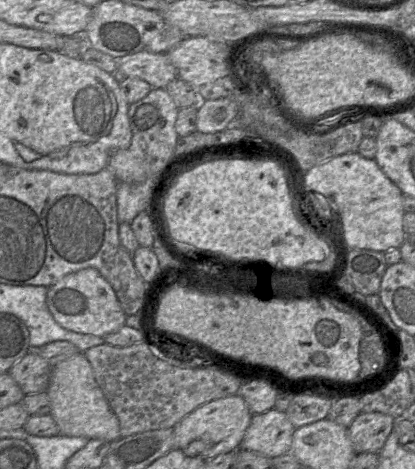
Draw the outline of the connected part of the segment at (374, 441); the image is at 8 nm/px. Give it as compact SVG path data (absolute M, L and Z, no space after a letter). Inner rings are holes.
M361 412L348 427L348 436L356 453L378 453L390 435L395 420L379 412Z

